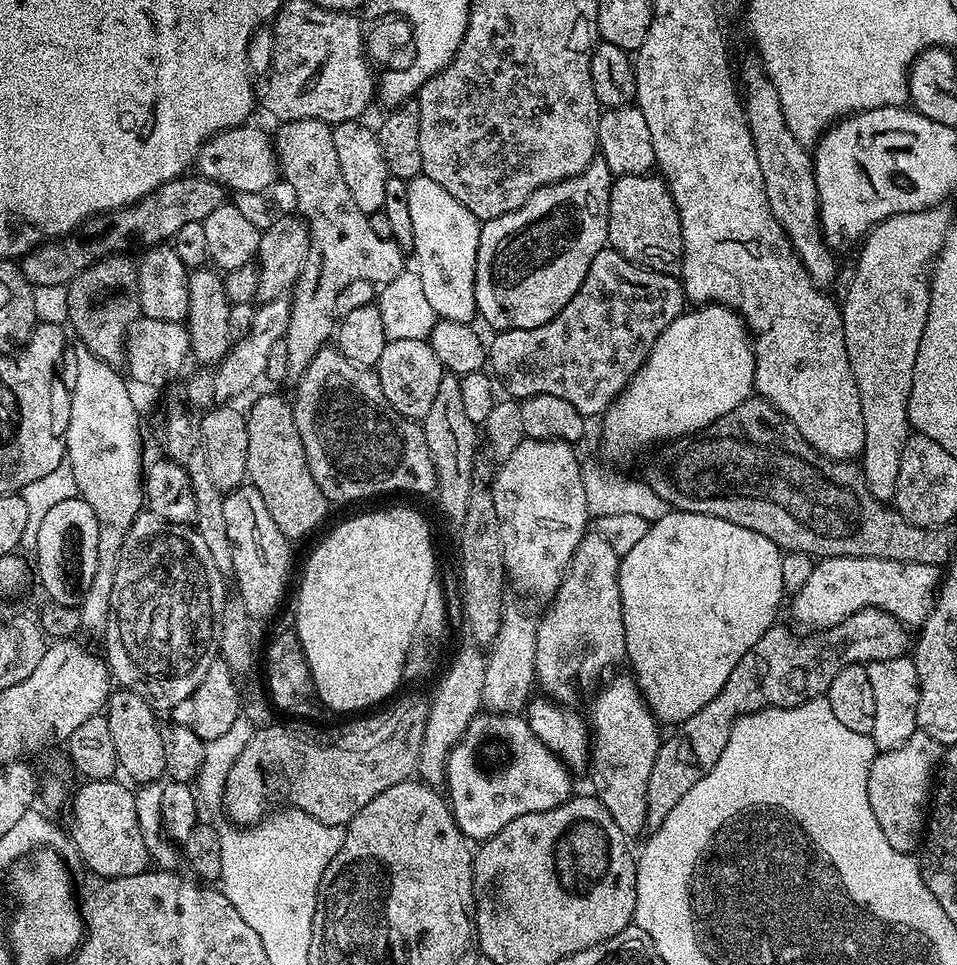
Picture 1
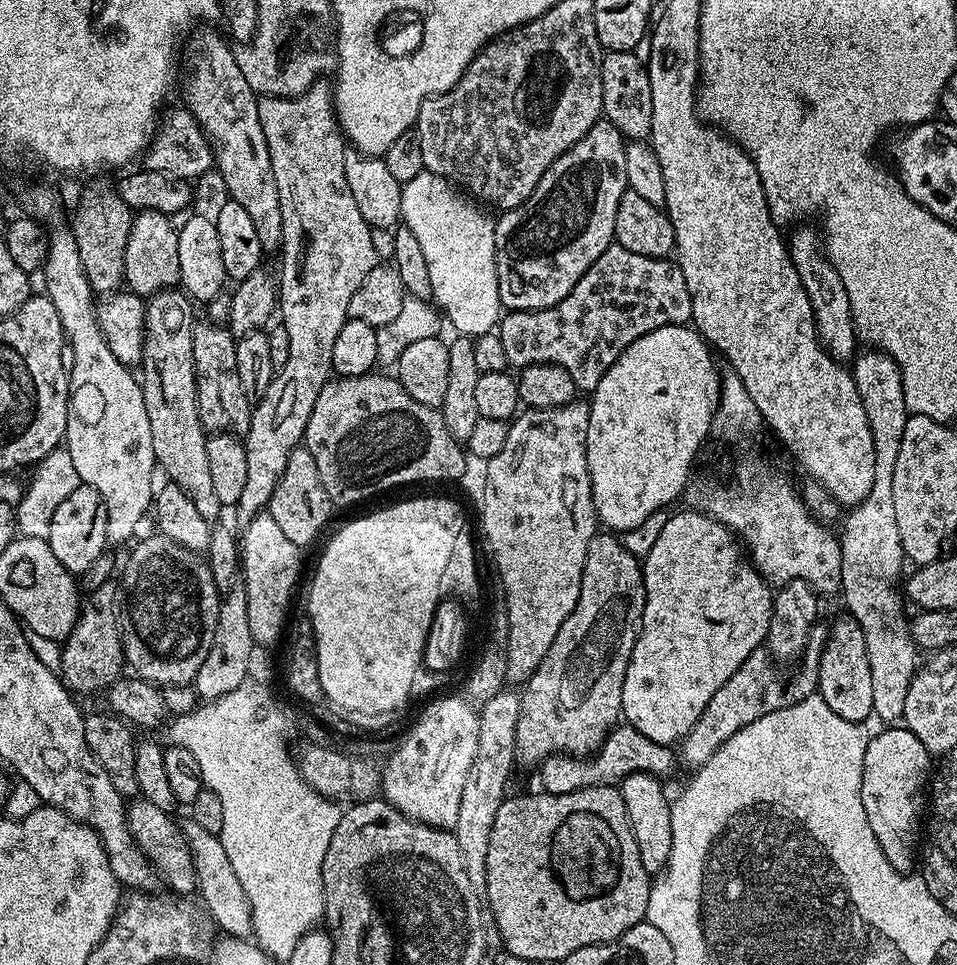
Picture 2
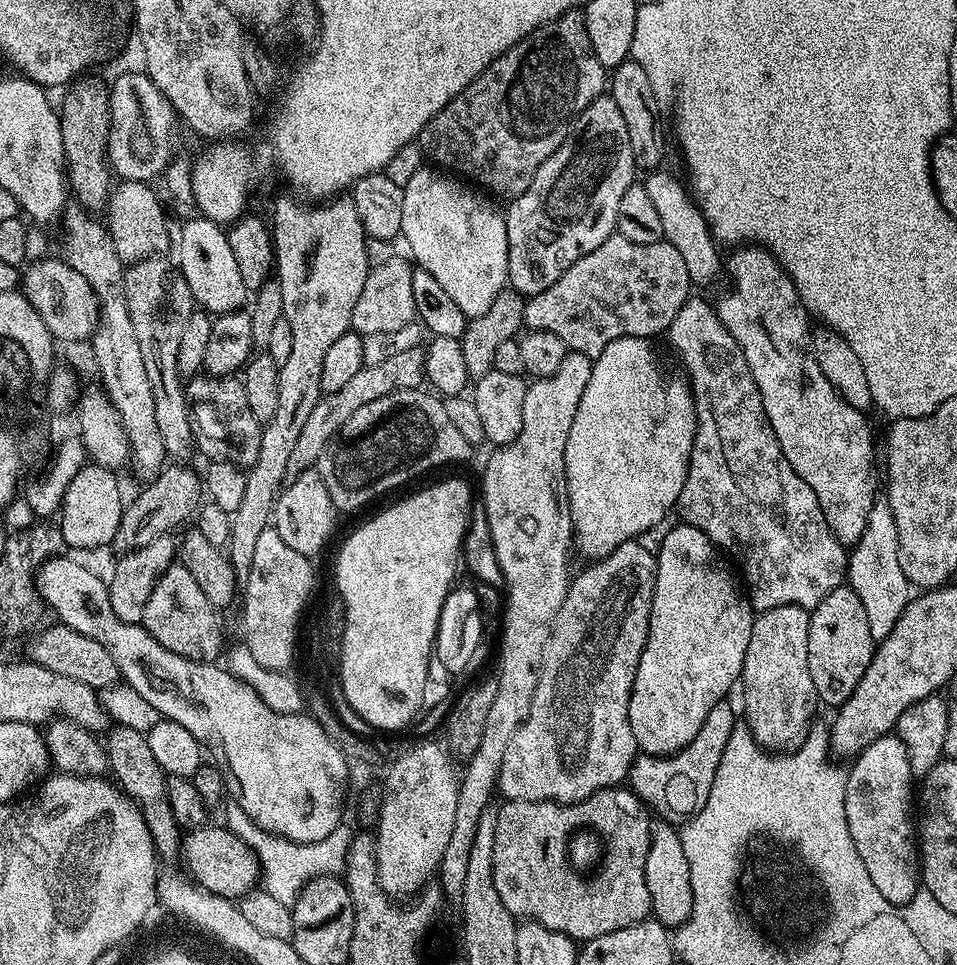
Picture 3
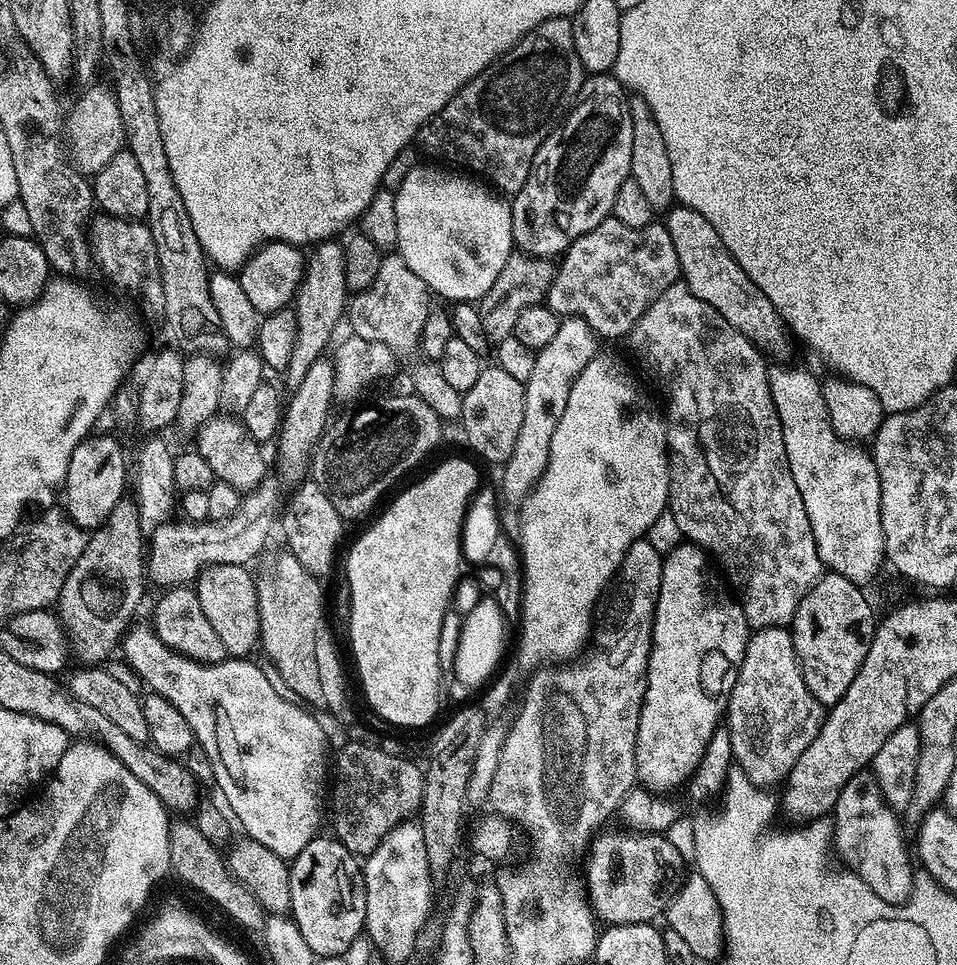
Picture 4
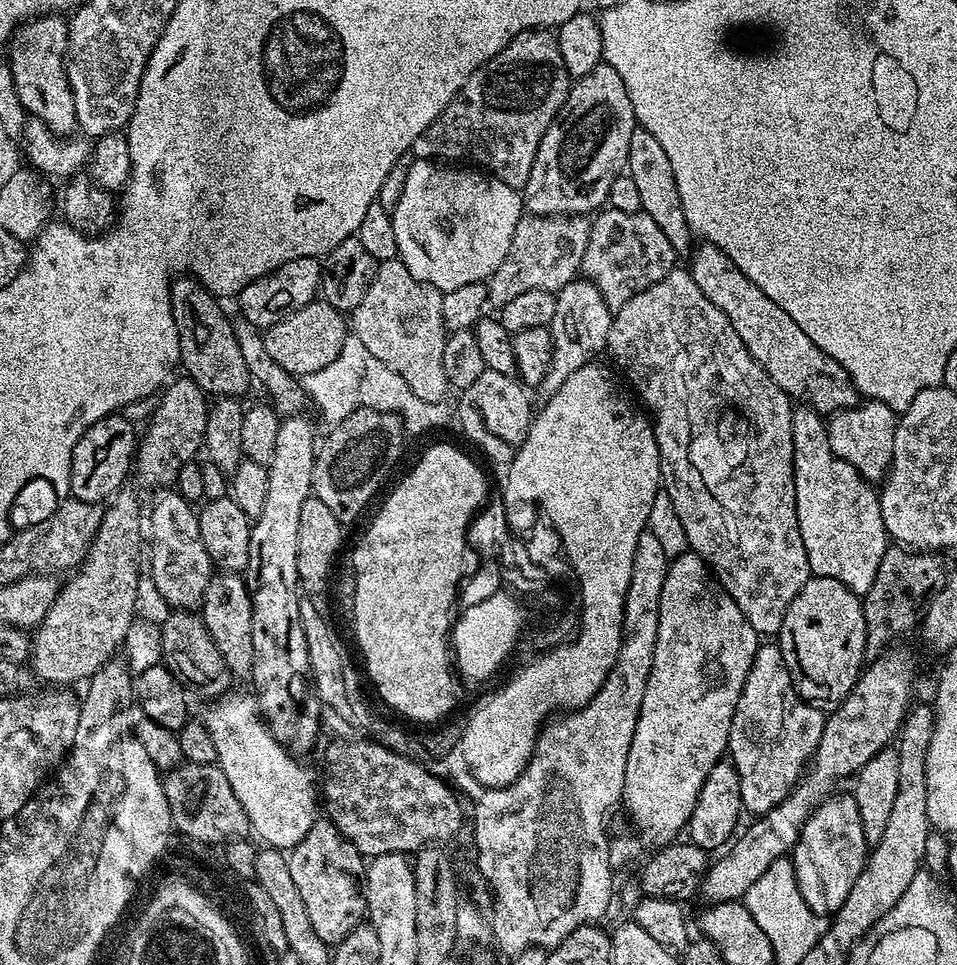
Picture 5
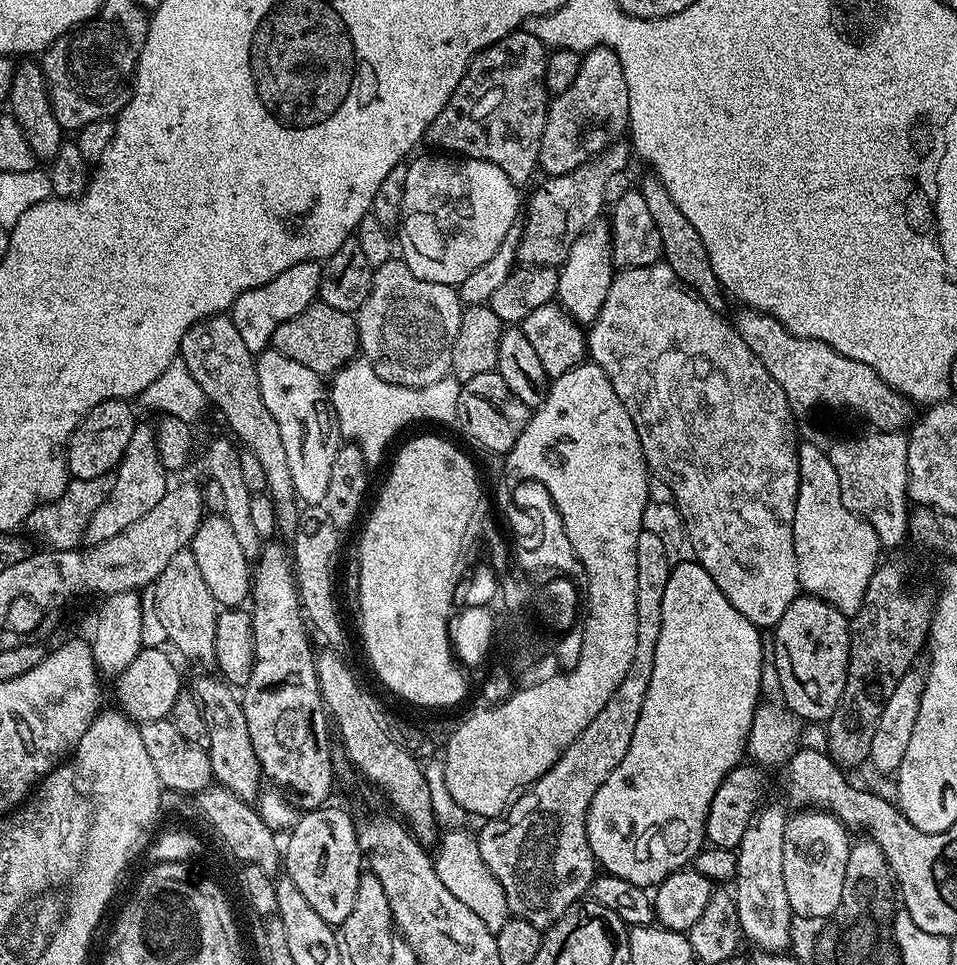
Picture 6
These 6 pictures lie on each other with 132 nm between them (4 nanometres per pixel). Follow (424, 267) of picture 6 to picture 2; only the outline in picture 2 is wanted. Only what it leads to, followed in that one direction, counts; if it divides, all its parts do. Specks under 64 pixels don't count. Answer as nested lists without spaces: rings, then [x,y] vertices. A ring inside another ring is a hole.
[[[422,171],[418,174],[418,178],[410,178],[410,182],[406,182],[402,186],[402,217],[403,227],[409,228],[414,234],[414,238],[418,238],[418,243],[422,245],[422,254],[426,257],[426,266],[430,270],[430,286],[432,287],[432,297],[437,309],[442,313],[443,319],[448,320],[457,329],[455,330],[461,336],[471,336],[473,338],[493,331],[499,325],[502,315],[502,305],[500,303],[500,295],[498,294],[498,270],[496,269],[496,225],[493,217],[488,217],[489,213],[483,207],[477,206],[459,187],[453,185],[450,180],[443,180],[441,176],[435,176],[430,171]]]

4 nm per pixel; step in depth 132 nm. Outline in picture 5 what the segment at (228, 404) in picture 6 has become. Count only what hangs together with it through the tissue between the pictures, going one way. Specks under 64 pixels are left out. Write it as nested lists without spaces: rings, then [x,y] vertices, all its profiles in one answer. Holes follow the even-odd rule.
[[[180,274],[172,281],[170,306],[174,314],[174,322],[178,326],[178,342],[180,343],[180,364],[185,368],[187,379],[193,380],[205,393],[213,397],[243,397],[243,392],[250,385],[250,377],[246,370],[246,362],[242,359],[242,349],[238,346],[238,338],[234,338],[232,320],[220,309],[221,301],[208,292],[197,281],[187,274]]]

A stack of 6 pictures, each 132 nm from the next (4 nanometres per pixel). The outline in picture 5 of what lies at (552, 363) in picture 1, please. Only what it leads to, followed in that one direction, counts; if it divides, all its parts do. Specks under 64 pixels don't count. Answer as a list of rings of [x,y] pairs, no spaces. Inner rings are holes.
[[[605,207],[595,213],[590,223],[590,238],[586,242],[586,254],[582,254],[580,272],[583,279],[598,286],[606,306],[615,310],[626,306],[634,294],[642,294],[642,290],[654,286],[654,282],[662,282],[677,264],[678,254],[654,218],[641,211]]]

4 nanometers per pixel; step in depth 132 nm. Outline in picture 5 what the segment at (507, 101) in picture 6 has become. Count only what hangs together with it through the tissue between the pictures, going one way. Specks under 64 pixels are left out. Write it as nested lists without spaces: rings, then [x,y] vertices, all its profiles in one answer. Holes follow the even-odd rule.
[[[548,30],[524,32],[521,36],[514,37],[501,52],[494,54],[494,58],[490,58],[490,62],[486,62],[478,70],[474,70],[474,74],[470,74],[470,78],[466,78],[466,86],[462,86],[458,90],[458,94],[450,102],[450,106],[446,106],[446,110],[442,110],[442,114],[438,114],[436,121],[422,134],[418,134],[418,138],[414,138],[410,151],[417,160],[436,162],[468,162],[464,160],[473,160],[476,163],[473,165],[479,166],[485,173],[495,176],[497,180],[506,182],[506,186],[522,190],[530,178],[530,170],[534,166],[534,158],[538,154],[538,146],[542,142],[542,134],[546,134],[548,127],[556,121],[556,116],[560,113],[560,107],[562,107],[568,97],[569,87],[570,77],[566,70],[566,62],[562,62],[562,54],[558,50],[558,42],[555,35]]]

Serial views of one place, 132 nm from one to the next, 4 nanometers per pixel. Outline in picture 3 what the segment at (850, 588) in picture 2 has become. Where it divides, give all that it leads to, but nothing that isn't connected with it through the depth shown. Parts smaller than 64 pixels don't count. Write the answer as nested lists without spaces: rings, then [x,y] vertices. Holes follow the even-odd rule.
[[[876,499],[866,522],[866,530],[862,530],[862,538],[851,545],[846,584],[854,590],[854,594],[858,594],[866,609],[872,639],[877,642],[885,640],[894,630],[898,618],[902,618],[910,599],[910,585],[906,574],[902,574],[902,565],[898,563],[898,526],[894,526],[894,514],[887,499]]]

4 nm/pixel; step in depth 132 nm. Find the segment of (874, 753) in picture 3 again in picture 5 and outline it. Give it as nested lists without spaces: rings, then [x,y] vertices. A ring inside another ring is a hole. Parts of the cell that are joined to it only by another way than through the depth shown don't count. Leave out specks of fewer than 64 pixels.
[[[850,794],[836,795],[829,795],[812,811],[810,818],[802,826],[798,842],[792,847],[790,853],[798,890],[802,894],[802,902],[806,902],[806,906],[810,906],[810,910],[814,910],[817,916],[825,918],[835,914],[842,906],[842,902],[846,902],[846,894],[850,894],[850,886],[858,882],[858,874],[862,874],[870,851],[866,834],[862,830],[862,817],[858,814],[858,802],[854,802]]]

